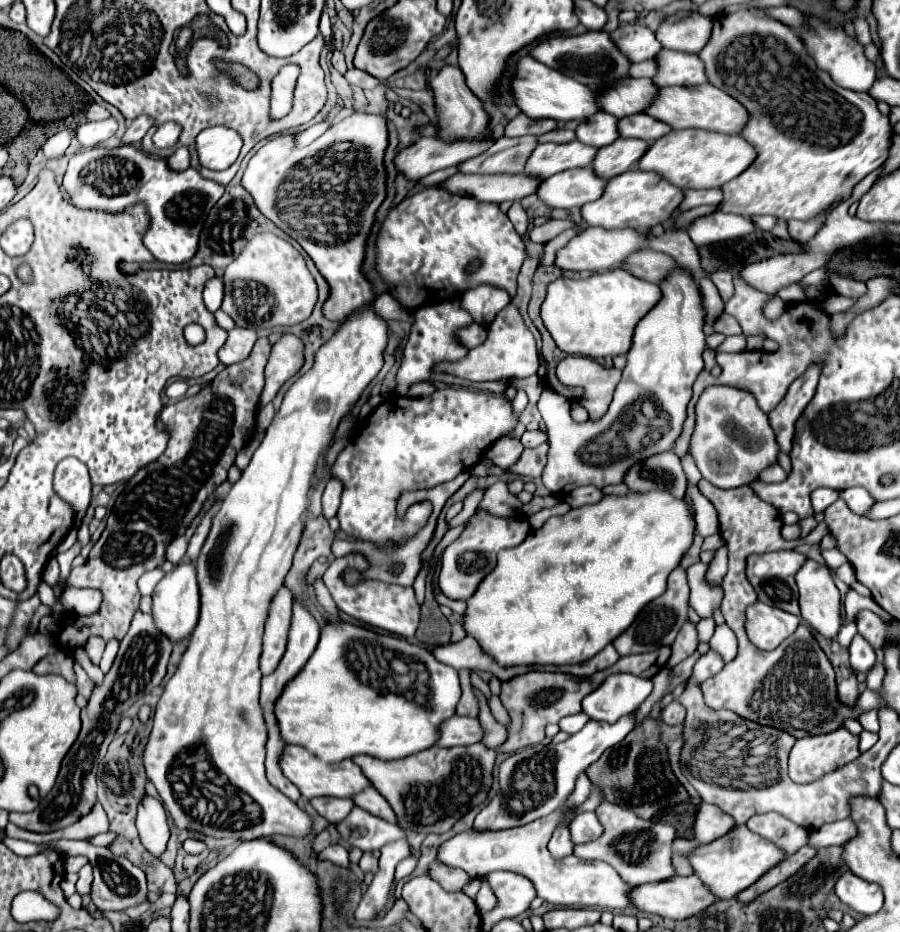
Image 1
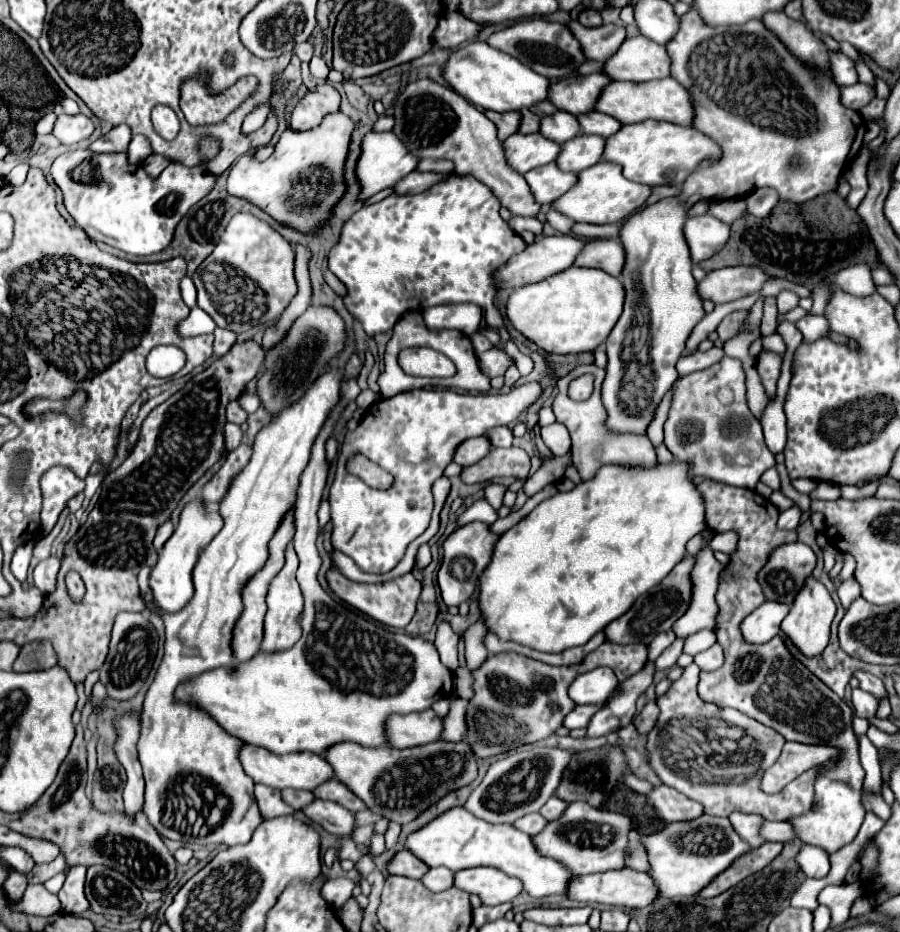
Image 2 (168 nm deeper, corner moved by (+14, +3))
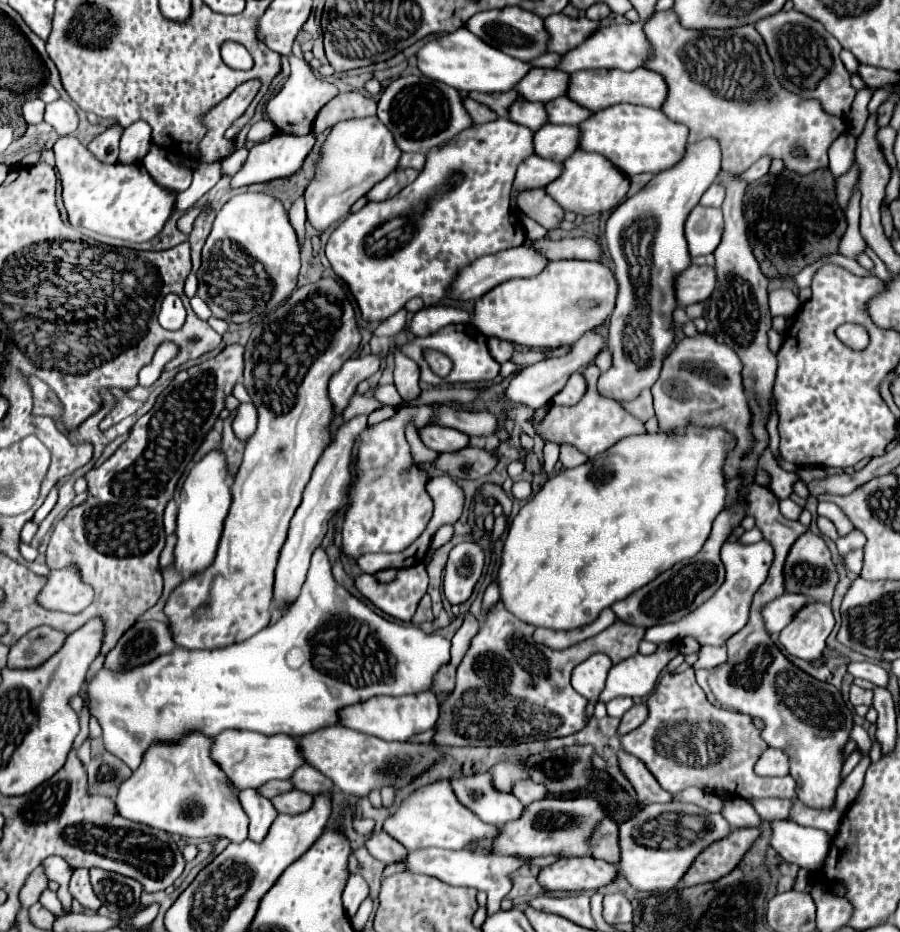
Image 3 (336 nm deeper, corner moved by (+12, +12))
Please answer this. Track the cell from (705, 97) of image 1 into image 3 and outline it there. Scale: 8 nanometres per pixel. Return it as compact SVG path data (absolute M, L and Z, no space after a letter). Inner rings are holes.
M582 70L582 72L572 72L570 80L568 80L568 92L566 96L596 112L600 108L608 108L612 104L620 104L620 102L630 102L630 104L640 104L640 106L648 106L648 108L660 108L666 100L666 82L660 74L652 72L652 70L632 70L632 72L622 72L622 70Z

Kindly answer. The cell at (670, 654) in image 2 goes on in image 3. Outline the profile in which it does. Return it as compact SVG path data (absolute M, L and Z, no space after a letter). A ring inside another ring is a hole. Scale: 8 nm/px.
M660 644L658 650L650 656L636 654L618 662L608 674L608 682L604 692L600 694L600 700L610 702L616 696L648 696L654 690L660 672L676 654L678 646Z

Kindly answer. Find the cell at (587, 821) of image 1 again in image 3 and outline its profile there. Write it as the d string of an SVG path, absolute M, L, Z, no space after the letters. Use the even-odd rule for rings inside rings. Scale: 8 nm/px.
M518 780L518 784L514 784L512 794L522 802L522 804L530 804L534 800L542 800L546 798L548 790L542 784L534 784L532 780Z

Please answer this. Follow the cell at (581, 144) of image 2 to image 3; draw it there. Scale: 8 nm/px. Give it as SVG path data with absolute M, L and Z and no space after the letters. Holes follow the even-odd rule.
M544 124L534 132L534 152L540 158L564 162L574 150L578 150L578 128Z

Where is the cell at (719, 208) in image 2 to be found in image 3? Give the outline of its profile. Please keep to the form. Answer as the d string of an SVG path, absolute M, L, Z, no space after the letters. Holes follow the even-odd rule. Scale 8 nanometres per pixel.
M712 184L712 186L704 192L704 196L702 196L702 200L700 200L702 206L716 206L716 208L720 208L722 202L724 202L724 188L722 188L720 184Z

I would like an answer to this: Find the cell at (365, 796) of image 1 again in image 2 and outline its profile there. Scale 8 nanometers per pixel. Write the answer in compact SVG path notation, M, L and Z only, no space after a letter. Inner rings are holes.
M330 779L330 781L326 781L324 785L320 785L320 787L314 791L314 795L316 795L318 799L336 801L336 803L344 805L346 809L354 811L354 813L366 809L364 801L360 801L360 799L358 799L342 781L336 781L336 779Z

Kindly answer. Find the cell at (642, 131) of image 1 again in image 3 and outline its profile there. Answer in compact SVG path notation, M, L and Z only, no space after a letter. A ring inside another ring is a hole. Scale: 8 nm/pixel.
M558 96L558 100L550 100L550 104L544 104L548 112L548 122L550 124L570 124L578 126L582 120L586 120L592 112L574 104L566 96Z

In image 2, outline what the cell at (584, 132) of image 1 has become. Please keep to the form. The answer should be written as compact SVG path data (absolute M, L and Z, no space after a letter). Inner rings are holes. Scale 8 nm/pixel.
M556 111L554 115L548 115L542 119L540 133L552 141L562 143L580 135L580 123L576 121L576 115L566 111Z

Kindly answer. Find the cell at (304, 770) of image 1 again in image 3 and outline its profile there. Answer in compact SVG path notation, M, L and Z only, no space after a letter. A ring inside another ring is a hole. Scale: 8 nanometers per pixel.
M226 730L222 734L216 734L212 738L212 760L222 768L228 782L236 788L258 788L268 780L280 778L288 780L296 768L304 764L298 742L290 736L262 736L258 732L246 732L246 730Z

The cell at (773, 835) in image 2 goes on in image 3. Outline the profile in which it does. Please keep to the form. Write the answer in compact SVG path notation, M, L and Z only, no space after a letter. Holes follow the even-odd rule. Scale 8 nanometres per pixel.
M728 798L720 810L720 814L728 820L732 828L742 828L742 826L758 826L760 816L754 812L754 808L742 800L742 798Z

